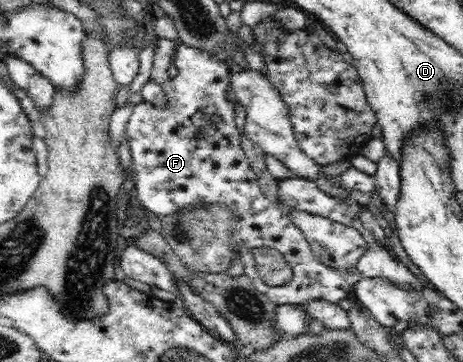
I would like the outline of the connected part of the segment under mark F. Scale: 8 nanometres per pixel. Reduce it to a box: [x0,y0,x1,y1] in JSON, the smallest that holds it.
[125,43,422,306]

